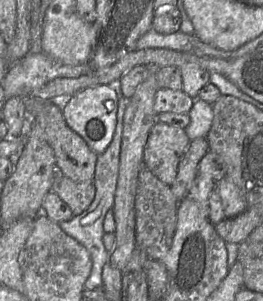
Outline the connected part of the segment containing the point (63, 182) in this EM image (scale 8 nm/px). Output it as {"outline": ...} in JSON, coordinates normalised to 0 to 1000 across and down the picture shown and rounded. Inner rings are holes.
{"outline":[[[213,575],[198,601],[194,635],[213,641],[293,718],[316,708],[361,654],[357,605],[285,605],[266,591]]]}

